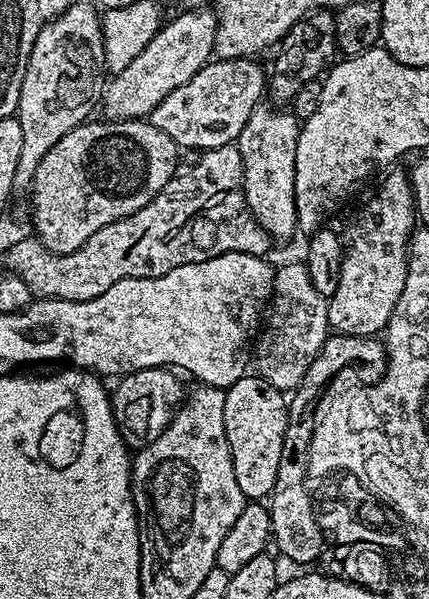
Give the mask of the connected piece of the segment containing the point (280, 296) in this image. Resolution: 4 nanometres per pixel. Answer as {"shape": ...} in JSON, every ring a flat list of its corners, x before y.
{"shape":[[307,263,284,264,275,269,275,274,270,307,254,344,254,368,256,364,255,371,270,382,270,386,294,390,330,335,328,302,326,297,318,294,318,290,314,290]]}

